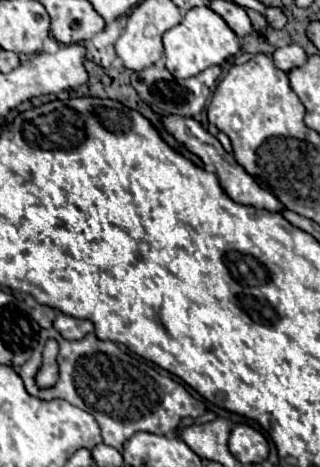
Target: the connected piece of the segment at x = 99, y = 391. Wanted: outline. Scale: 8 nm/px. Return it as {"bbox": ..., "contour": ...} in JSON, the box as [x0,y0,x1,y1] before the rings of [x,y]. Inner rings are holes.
{"bbox":[19,329,205,451],"contour":[[[55,329],[43,331],[43,337],[33,351],[33,355],[19,367],[19,375],[27,391],[39,399],[65,399],[75,407],[91,413],[101,427],[103,443],[123,451],[123,443],[137,431],[149,431],[159,435],[169,435],[183,417],[199,417],[205,413],[205,405],[197,401],[183,383],[169,375],[161,375],[151,361],[123,353],[113,341],[101,341],[95,333],[79,341],[63,339]],[[47,337],[57,339],[57,369],[59,379],[53,387],[41,389],[35,383],[35,375],[41,367],[41,351]]]}

